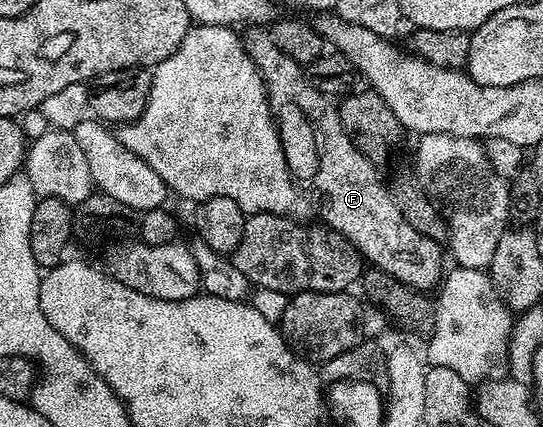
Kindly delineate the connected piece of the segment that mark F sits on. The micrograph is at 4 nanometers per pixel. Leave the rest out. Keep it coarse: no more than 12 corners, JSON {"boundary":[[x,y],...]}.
{"boundary":[[269,29],[244,45],[291,179],[373,269],[413,290],[443,247],[400,216],[337,105]]}

